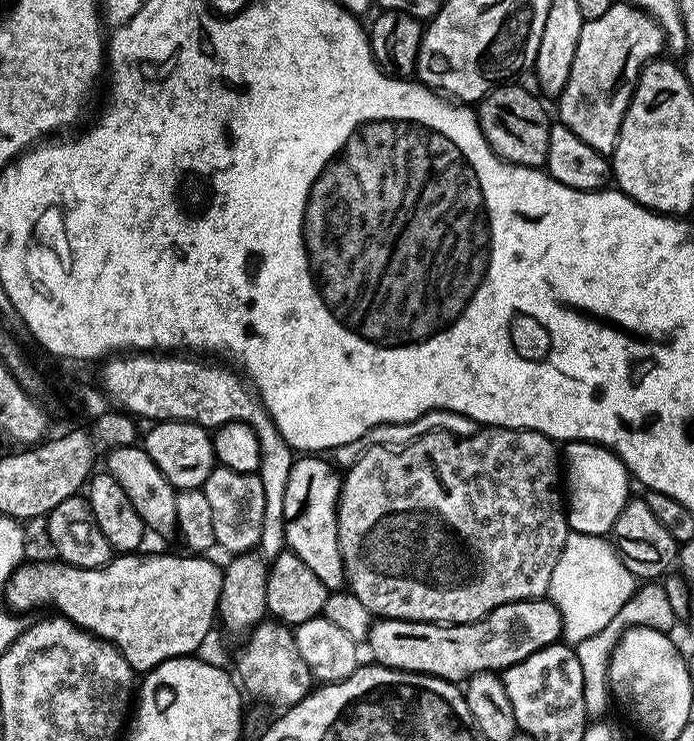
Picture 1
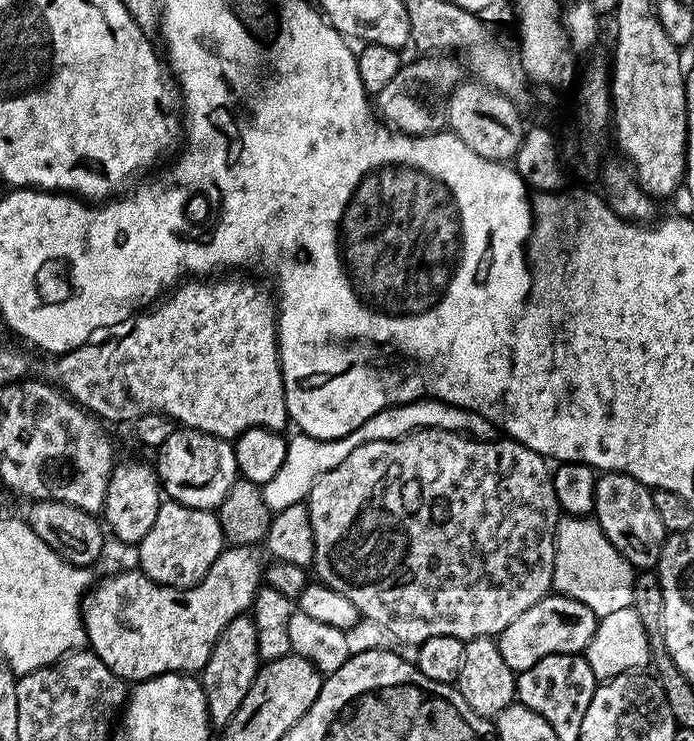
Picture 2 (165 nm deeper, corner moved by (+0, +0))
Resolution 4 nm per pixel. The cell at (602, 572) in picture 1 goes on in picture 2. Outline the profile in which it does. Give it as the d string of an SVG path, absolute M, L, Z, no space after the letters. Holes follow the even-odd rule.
M565 515L556 528L553 589L585 604L596 617L632 606L637 573L608 541L595 519Z

